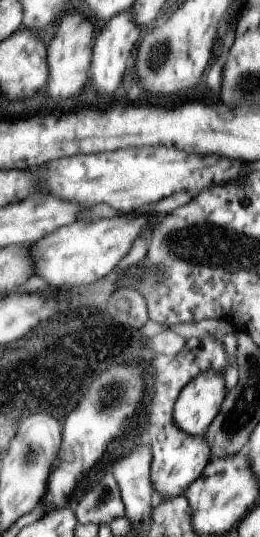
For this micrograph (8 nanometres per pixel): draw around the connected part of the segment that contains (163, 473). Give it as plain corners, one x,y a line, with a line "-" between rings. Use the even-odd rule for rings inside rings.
210,335
202,339
190,337
185,339
183,349
176,355
155,354
149,361
150,368
143,376
144,384
151,384
147,387
151,391
149,405
141,407
143,415
143,427
147,427
147,435
151,441
150,455
150,483
153,495
157,501
169,500
180,496
185,489
201,474
211,460
209,459
209,445
204,435
187,435
179,431
171,419
173,403
177,399
179,391
195,377
205,371
213,371
217,375
223,375
227,367
227,355
223,351
223,345
219,339

